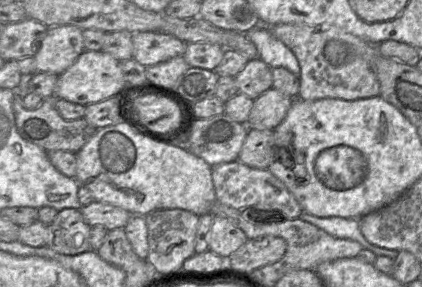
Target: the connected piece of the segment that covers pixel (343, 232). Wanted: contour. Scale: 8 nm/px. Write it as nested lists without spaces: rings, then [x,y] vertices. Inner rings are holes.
[[[303,212],[299,218],[317,226],[334,237],[357,241],[363,246],[364,249],[372,251],[376,256],[386,256],[395,259],[399,252],[376,246],[367,241],[361,232],[359,219],[317,217],[306,212]]]

